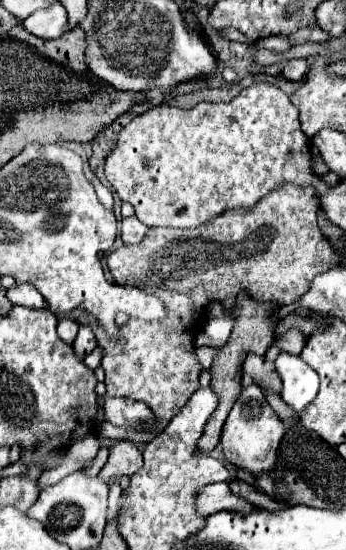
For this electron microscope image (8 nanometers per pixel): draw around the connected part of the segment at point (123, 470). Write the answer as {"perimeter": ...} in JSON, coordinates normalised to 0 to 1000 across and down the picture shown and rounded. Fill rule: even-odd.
{"perimeter":[[[338,802],[315,824],[309,845],[292,853],[286,871],[309,882],[332,878],[338,867],[379,867],[413,849],[413,827],[379,802]]]}

